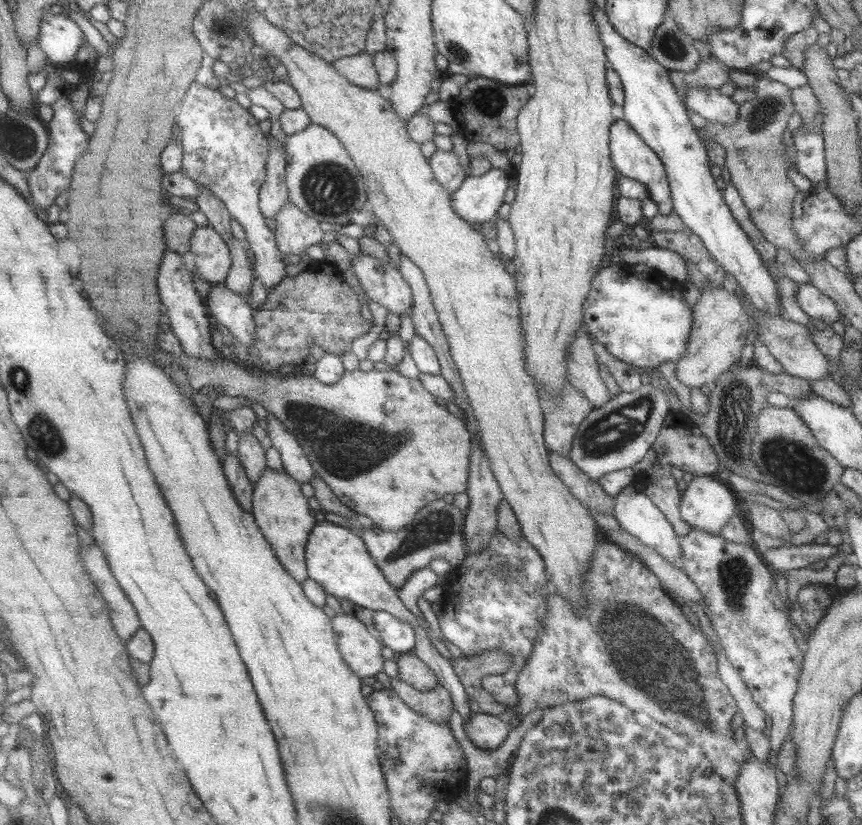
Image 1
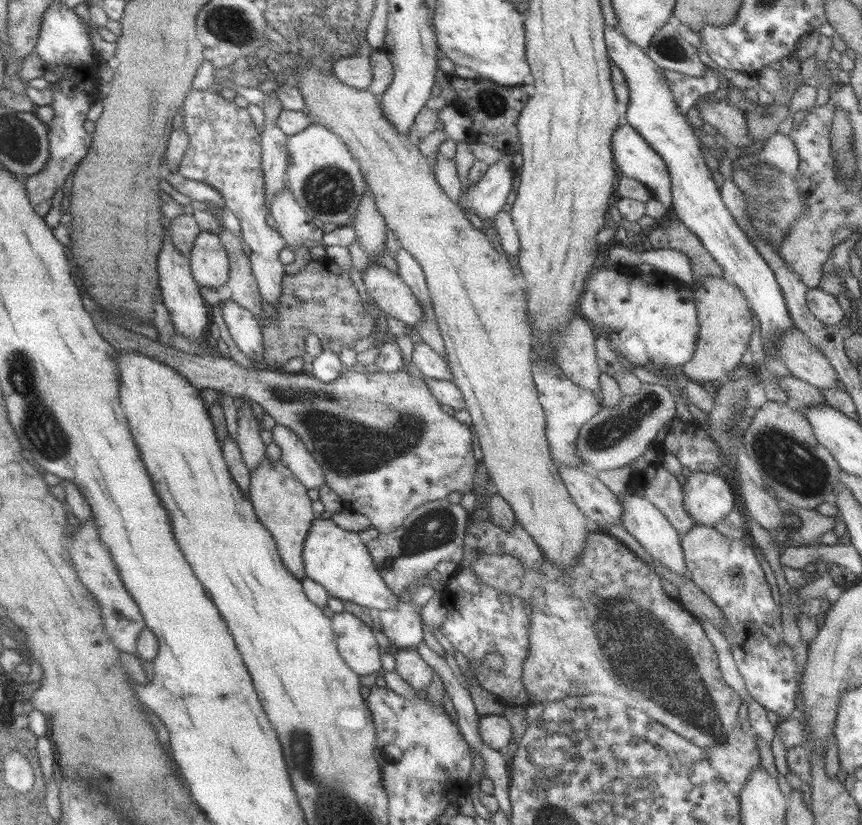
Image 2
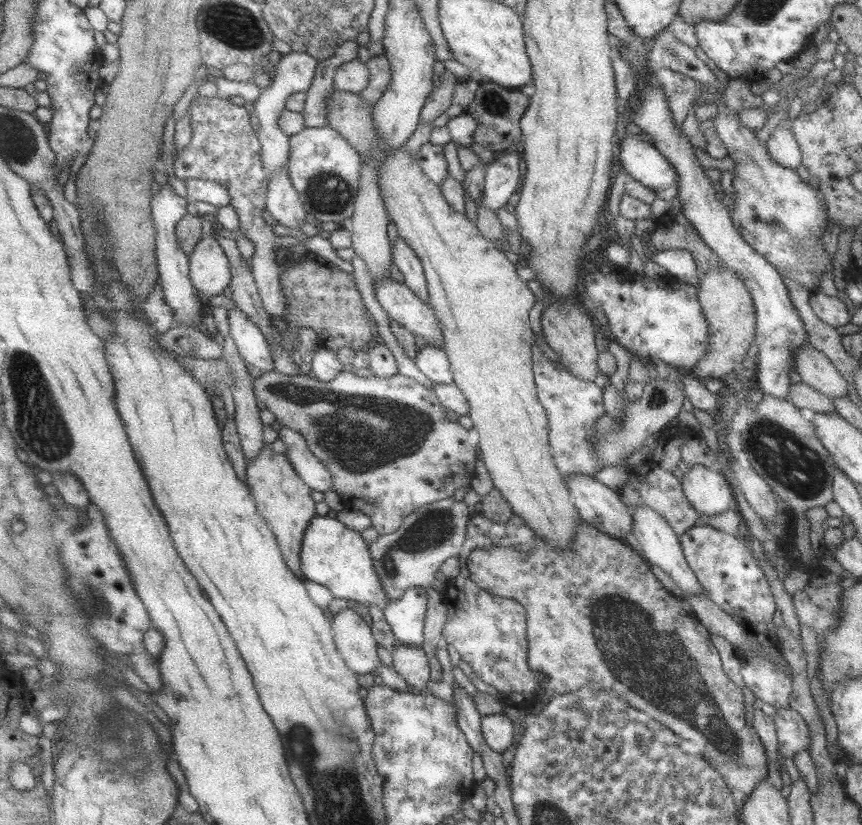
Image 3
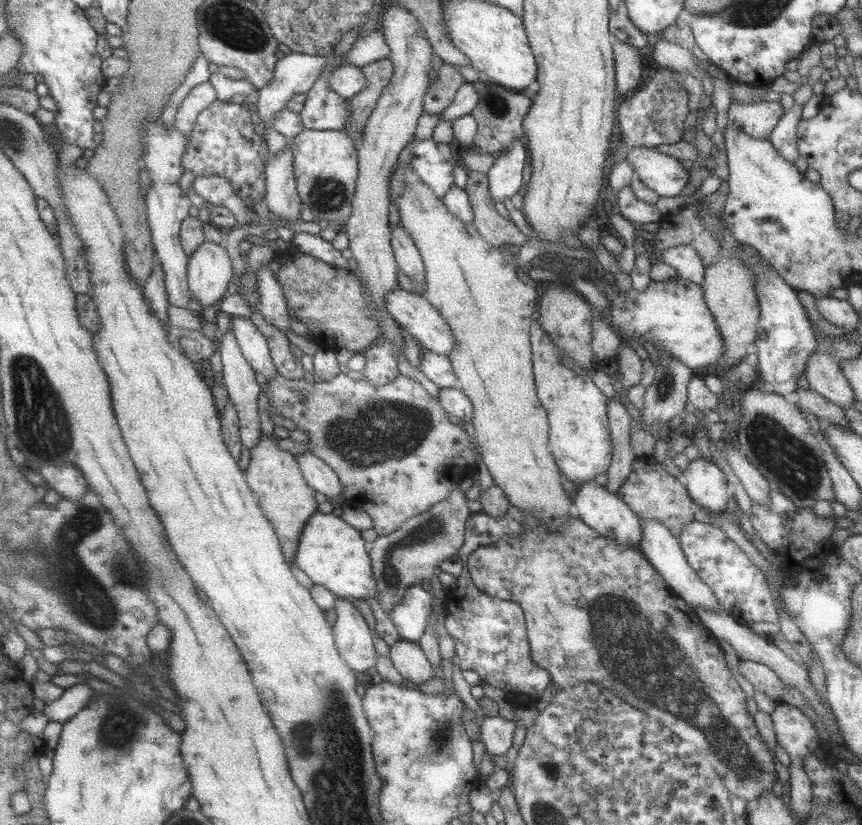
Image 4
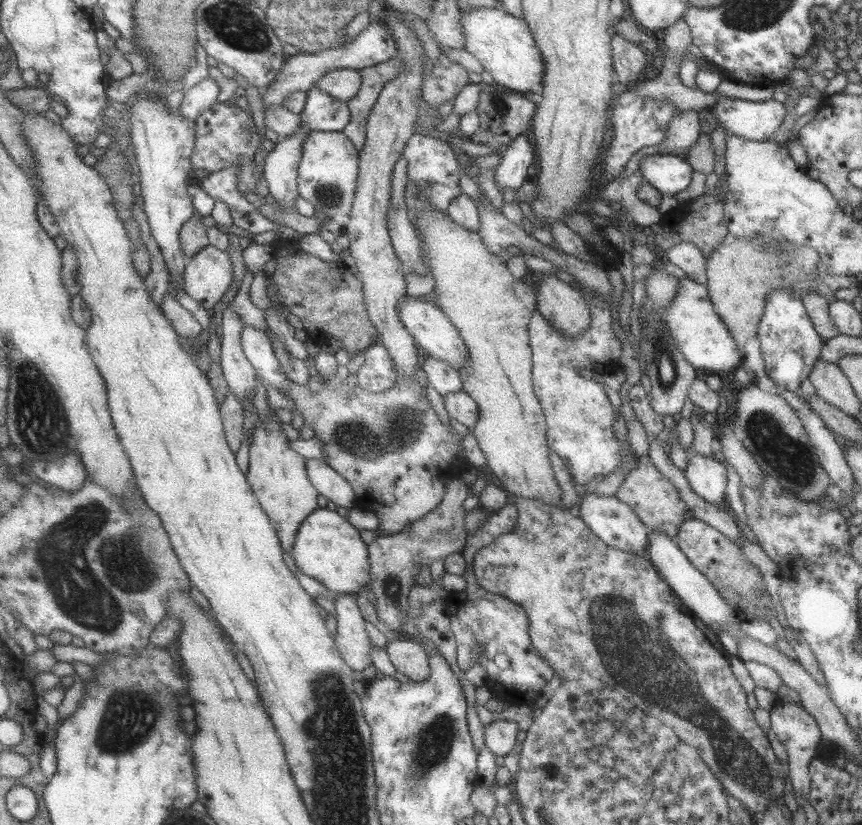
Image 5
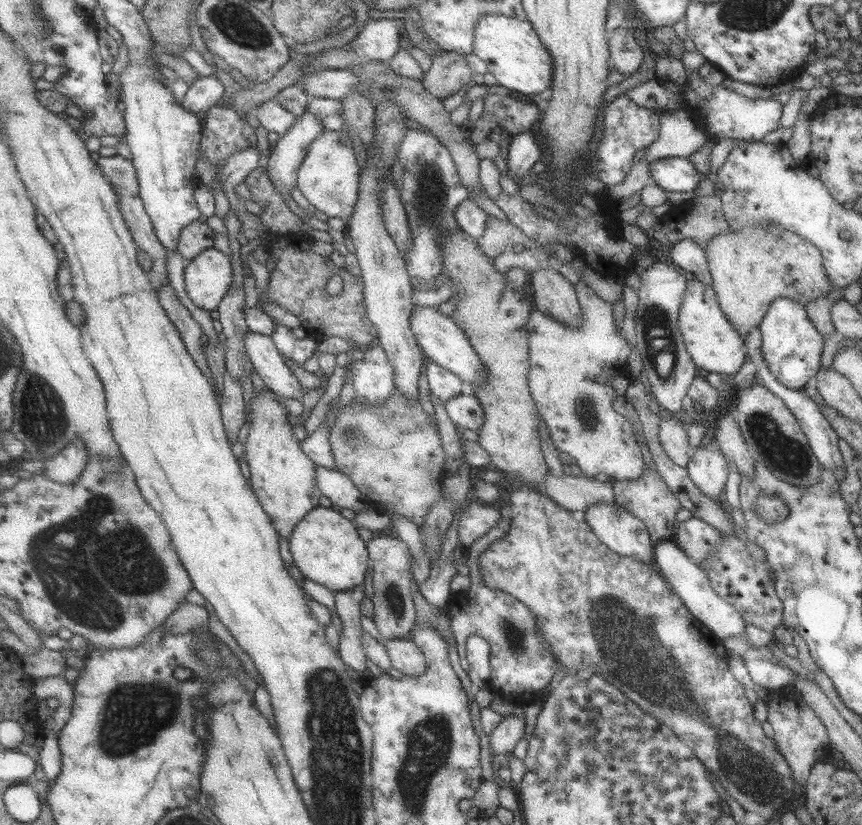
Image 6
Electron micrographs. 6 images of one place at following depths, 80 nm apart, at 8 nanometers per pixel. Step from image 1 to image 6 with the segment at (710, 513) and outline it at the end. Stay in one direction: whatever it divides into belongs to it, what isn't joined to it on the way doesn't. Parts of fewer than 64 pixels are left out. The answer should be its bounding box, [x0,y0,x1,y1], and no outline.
[686,446,727,501]

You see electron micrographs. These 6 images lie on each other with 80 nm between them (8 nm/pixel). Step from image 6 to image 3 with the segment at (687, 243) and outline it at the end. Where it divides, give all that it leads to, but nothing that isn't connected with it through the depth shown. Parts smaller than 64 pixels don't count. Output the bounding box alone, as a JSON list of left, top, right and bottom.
[649,250,698,286]

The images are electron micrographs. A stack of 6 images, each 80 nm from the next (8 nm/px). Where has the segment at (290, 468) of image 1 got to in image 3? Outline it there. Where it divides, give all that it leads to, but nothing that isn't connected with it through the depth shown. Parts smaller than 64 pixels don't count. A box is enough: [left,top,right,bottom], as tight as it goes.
[277,427,332,492]

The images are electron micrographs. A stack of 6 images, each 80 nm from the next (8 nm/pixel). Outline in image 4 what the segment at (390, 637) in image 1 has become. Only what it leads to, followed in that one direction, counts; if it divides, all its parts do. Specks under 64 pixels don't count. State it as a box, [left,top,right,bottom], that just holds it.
[388,586,432,643]

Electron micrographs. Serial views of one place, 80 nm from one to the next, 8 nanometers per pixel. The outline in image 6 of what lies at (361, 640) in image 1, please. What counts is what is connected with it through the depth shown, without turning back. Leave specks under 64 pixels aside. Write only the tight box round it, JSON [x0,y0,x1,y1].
[333,586,367,674]

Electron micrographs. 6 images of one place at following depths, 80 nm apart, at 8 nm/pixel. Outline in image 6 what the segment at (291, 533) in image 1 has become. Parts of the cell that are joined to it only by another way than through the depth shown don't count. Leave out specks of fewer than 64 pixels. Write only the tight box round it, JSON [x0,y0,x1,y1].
[244,389,321,541]

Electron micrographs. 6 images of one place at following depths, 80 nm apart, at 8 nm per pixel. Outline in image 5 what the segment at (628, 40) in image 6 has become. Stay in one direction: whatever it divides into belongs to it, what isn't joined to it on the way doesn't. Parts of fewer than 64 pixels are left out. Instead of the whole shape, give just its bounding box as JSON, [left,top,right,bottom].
[610,34,645,84]

